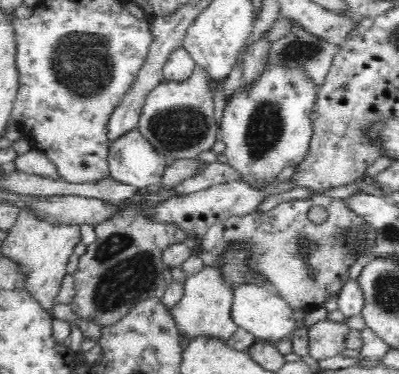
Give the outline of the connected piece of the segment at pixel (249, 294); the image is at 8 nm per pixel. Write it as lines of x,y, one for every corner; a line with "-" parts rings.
246,282
238,283
233,287
231,317
238,327
252,332
258,339
266,339
272,342
282,337
291,336
291,333
297,329
292,314
291,306
267,285

